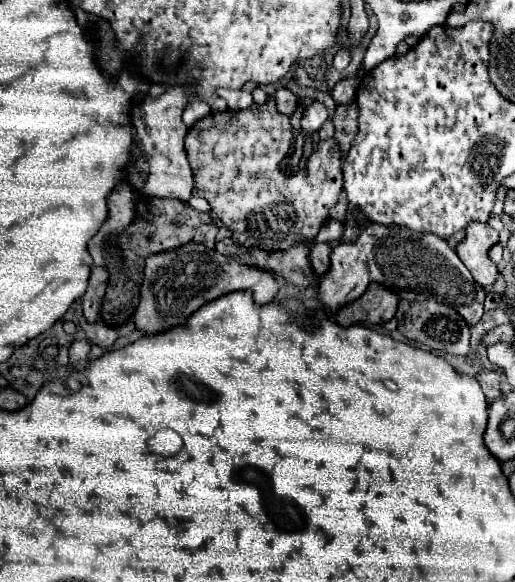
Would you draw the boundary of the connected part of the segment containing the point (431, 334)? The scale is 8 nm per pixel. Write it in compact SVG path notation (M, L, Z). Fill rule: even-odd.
M428 299L424 303L398 303L398 311L396 311L396 319L398 319L398 331L402 335L406 335L408 339L422 343L424 347L436 351L448 351L454 355L466 355L470 349L470 331L468 331L468 323L452 309L446 307L434 299Z

